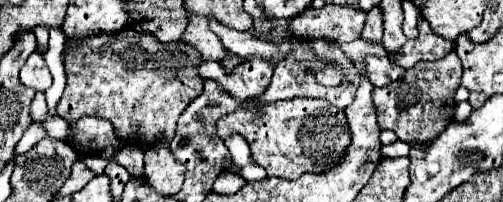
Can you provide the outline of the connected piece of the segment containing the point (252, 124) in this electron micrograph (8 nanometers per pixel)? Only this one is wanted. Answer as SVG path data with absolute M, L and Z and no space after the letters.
M291 98L291 100L277 100L273 104L259 104L257 110L243 108L241 112L233 112L223 116L217 122L219 136L229 136L233 132L241 134L249 148L251 158L255 164L267 170L267 176L277 178L299 178L303 172L325 172L327 168L335 166L335 162L343 156L349 144L349 126L343 110L331 106L327 100L313 100L313 98Z

